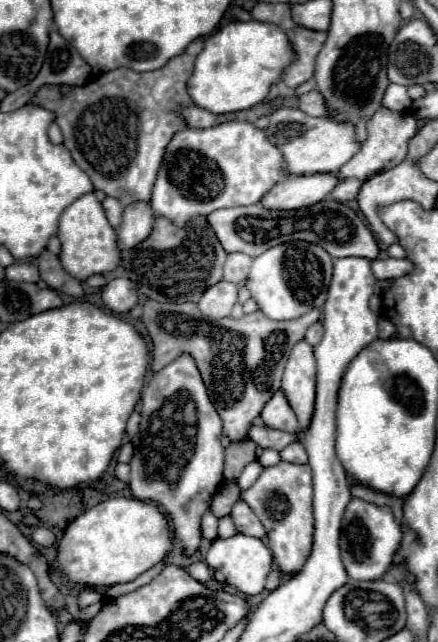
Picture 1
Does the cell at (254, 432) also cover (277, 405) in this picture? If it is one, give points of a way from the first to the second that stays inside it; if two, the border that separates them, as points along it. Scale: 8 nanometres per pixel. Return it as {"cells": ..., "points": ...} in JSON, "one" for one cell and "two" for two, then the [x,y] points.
{"cells":"two","points":[[260,422],[262,424],[265,424],[267,427],[270,427],[271,429],[284,431],[285,433],[294,433],[298,436]]}

